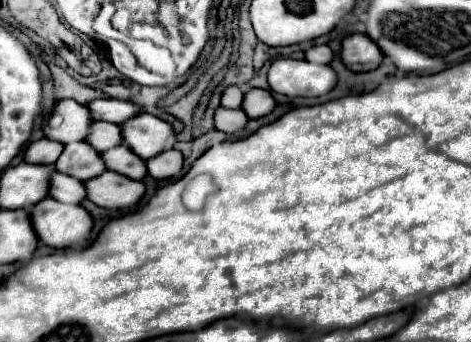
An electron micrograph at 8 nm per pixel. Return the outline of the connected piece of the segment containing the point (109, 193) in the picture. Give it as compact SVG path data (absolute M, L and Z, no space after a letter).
M107 170L105 174L93 180L87 180L85 190L87 190L87 198L93 204L121 212L131 212L139 204L141 196L145 194L143 182L129 180L127 176L121 176L111 170Z

